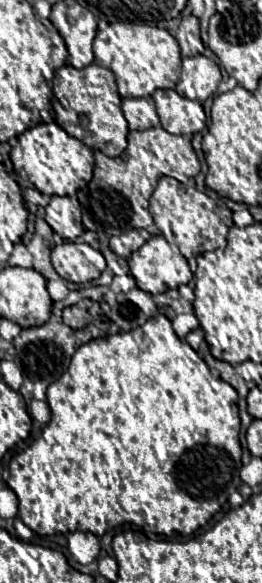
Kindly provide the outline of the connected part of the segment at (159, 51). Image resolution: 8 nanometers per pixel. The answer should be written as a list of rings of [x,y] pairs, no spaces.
[[[122,21],[108,24],[98,30],[94,38],[94,56],[98,66],[114,72],[118,94],[122,98],[150,96],[158,88],[174,88],[182,70],[182,56],[176,38],[168,30],[156,28],[153,24]]]

